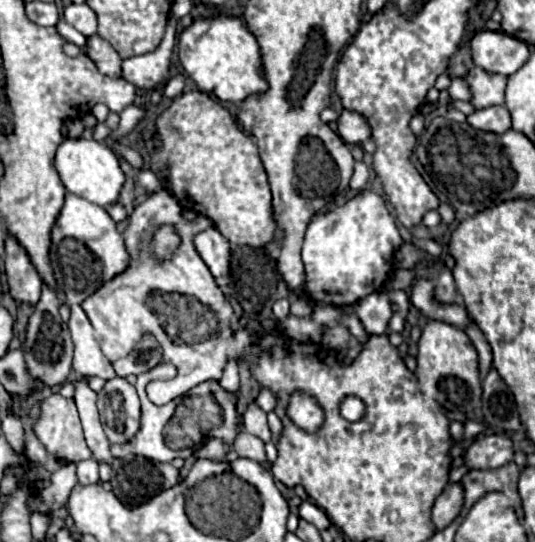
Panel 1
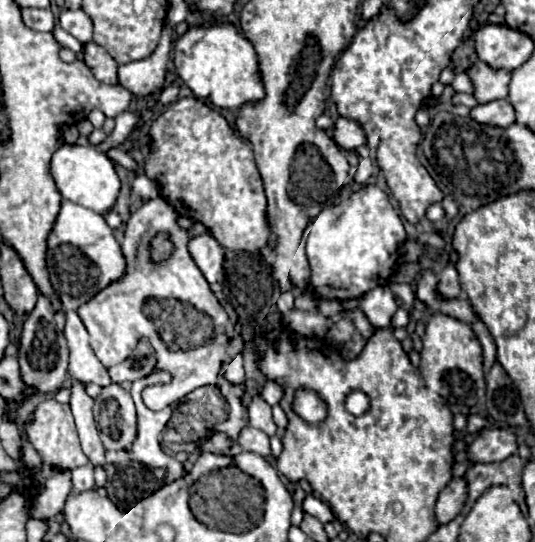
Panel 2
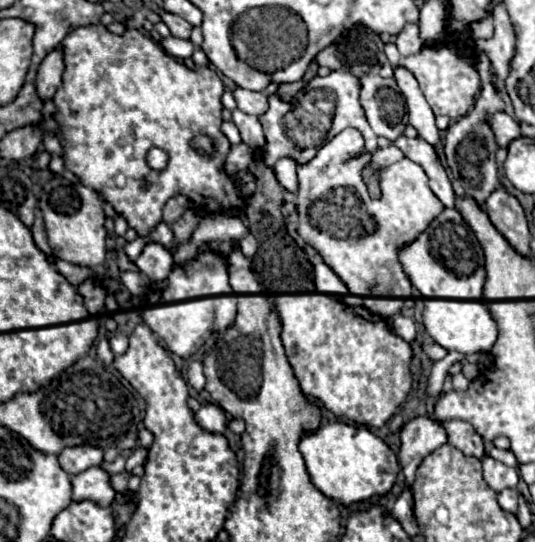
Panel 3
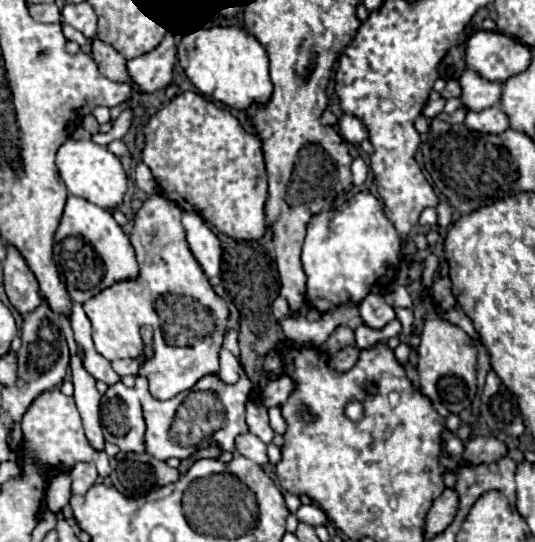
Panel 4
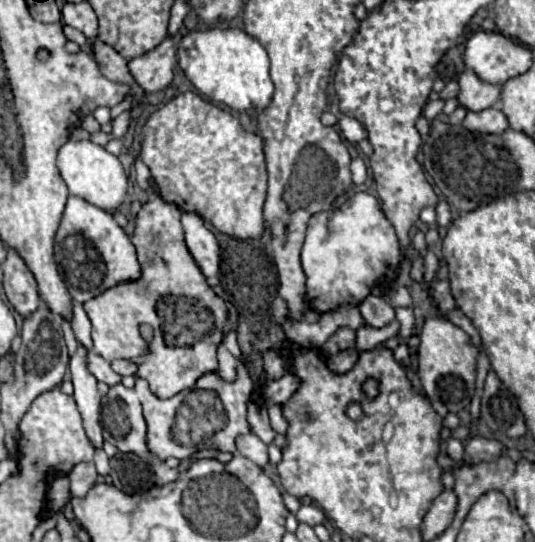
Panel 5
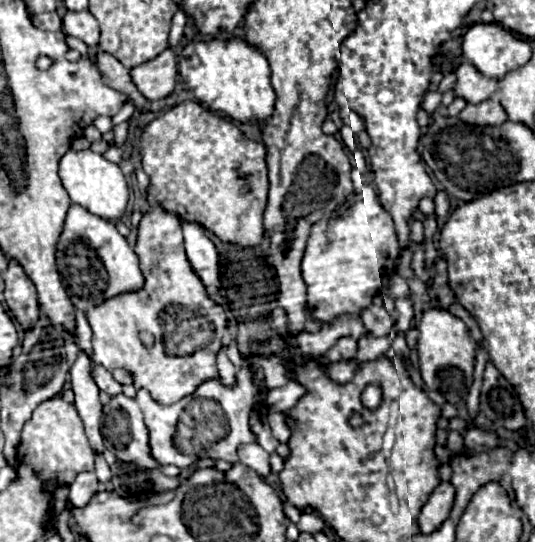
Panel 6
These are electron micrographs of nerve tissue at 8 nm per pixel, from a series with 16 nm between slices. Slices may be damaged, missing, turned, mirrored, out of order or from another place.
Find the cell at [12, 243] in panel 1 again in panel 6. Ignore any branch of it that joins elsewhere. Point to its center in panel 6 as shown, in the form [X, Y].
[21, 294]

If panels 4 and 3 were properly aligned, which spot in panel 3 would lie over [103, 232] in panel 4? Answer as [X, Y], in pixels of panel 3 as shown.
[437, 287]

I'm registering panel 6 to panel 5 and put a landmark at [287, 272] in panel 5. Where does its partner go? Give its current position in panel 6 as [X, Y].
[288, 281]

